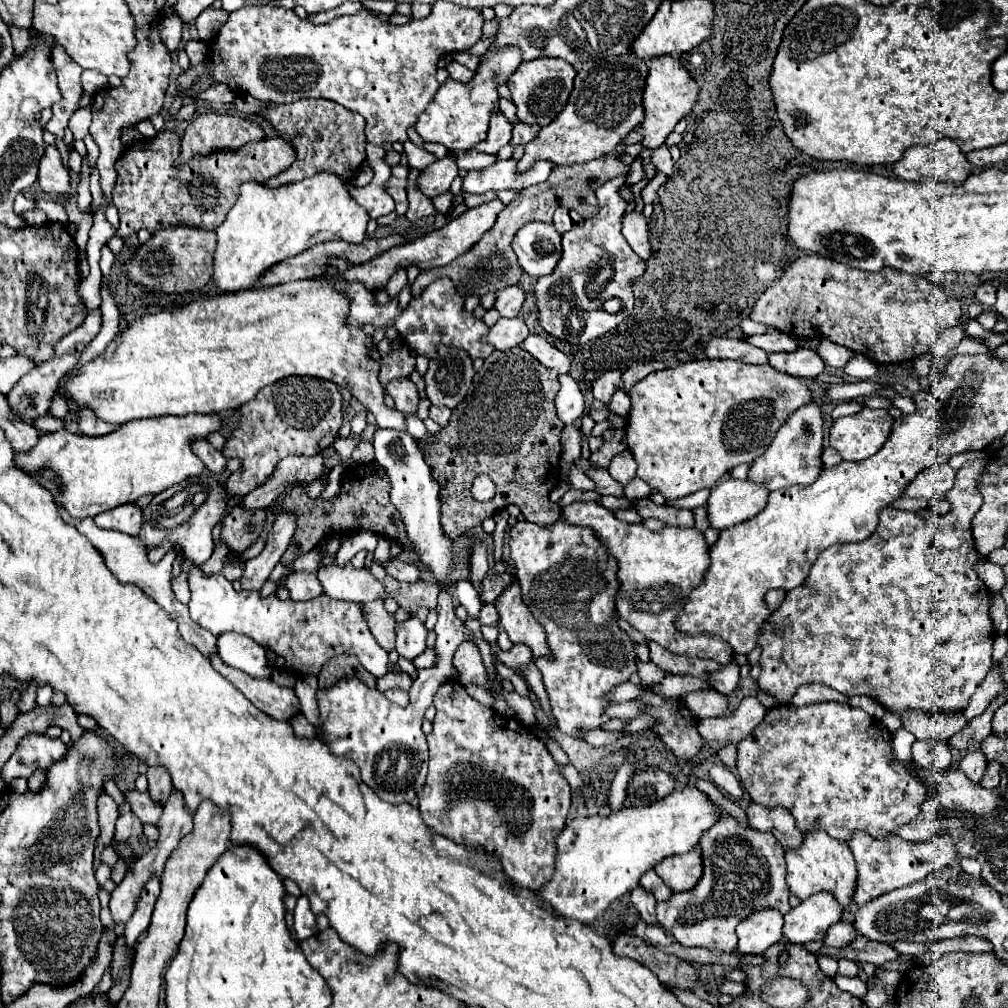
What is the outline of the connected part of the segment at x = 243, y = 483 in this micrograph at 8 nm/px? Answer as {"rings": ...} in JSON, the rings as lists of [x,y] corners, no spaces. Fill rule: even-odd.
{"rings":[[[288,376],[262,388],[254,400],[238,408],[238,428],[228,436],[222,454],[242,460],[242,468],[224,482],[232,498],[240,498],[264,484],[286,456],[314,456],[326,450],[342,426],[342,392],[340,386],[310,376]]]}

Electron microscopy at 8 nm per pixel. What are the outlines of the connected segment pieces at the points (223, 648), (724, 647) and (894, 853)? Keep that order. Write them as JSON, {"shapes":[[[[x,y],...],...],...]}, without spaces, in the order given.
{"shapes":[[[[220,634],[218,654],[228,666],[246,672],[252,678],[272,676],[264,648],[244,634]]],[[[574,502],[562,508],[562,516],[578,526],[588,526],[596,530],[610,554],[620,564],[620,594],[616,594],[616,612],[620,618],[628,620],[634,628],[642,630],[650,640],[664,646],[666,650],[688,656],[706,658],[718,662],[726,668],[732,660],[732,646],[714,634],[688,634],[676,628],[676,618],[684,612],[686,594],[702,586],[704,576],[710,566],[710,546],[698,528],[678,528],[664,526],[660,532],[652,532],[640,524],[628,524],[618,520],[610,510],[598,502]]],[[[856,832],[848,844],[858,866],[858,888],[854,896],[854,902],[858,904],[858,908],[896,888],[918,882],[926,878],[930,872],[942,870],[944,866],[950,866],[956,860],[956,848],[952,846],[950,838],[932,838],[932,842],[912,844],[912,842],[904,842],[900,836],[894,836],[894,834],[888,838],[876,840],[864,832]]]]}

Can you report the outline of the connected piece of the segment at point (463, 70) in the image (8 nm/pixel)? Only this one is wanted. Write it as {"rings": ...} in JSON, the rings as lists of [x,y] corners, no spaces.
{"rings":[[[450,62],[450,64],[446,66],[446,70],[450,72],[450,78],[460,80],[460,82],[468,82],[468,80],[474,76],[472,70],[468,70],[466,66],[462,66],[462,64],[458,64],[458,62]]]}

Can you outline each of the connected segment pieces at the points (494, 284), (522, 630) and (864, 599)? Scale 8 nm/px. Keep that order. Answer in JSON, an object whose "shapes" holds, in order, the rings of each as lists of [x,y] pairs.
{"shapes":[[[[606,154],[602,158],[596,158],[596,160],[590,160],[590,162],[584,162],[584,164],[556,166],[546,182],[522,190],[516,200],[506,204],[506,208],[498,214],[496,224],[484,234],[484,238],[480,242],[476,242],[476,246],[472,246],[468,252],[464,252],[454,262],[450,262],[450,266],[438,266],[438,268],[422,270],[416,278],[416,282],[412,284],[412,296],[420,294],[428,284],[432,284],[438,278],[452,278],[456,282],[460,294],[464,294],[464,296],[468,296],[468,294],[484,296],[486,292],[498,292],[506,286],[520,284],[520,280],[524,276],[524,270],[520,268],[518,258],[516,258],[516,254],[510,246],[516,232],[522,226],[530,224],[530,222],[548,222],[548,224],[552,224],[552,216],[554,216],[556,208],[560,208],[560,206],[574,208],[586,220],[594,218],[600,210],[595,196],[596,188],[602,186],[604,182],[612,180],[612,178],[626,176],[628,172],[630,172],[630,166],[626,166],[616,154],[612,154],[612,156]]],[[[518,582],[508,584],[494,604],[500,614],[500,624],[504,626],[504,630],[508,632],[514,644],[518,642],[528,644],[532,648],[534,658],[548,656],[546,634],[542,626],[536,622],[536,618],[532,616],[532,612],[528,610],[528,606],[524,604]]],[[[988,458],[982,460],[972,460],[964,464],[956,472],[956,484],[952,486],[952,510],[948,514],[940,515],[931,508],[925,508],[918,512],[902,512],[894,508],[884,508],[879,514],[878,532],[872,534],[864,542],[856,544],[834,544],[828,550],[820,554],[820,558],[814,562],[810,576],[806,582],[794,590],[786,592],[786,602],[770,616],[770,620],[764,624],[762,636],[758,638],[758,644],[762,646],[762,672],[758,678],[758,684],[762,690],[772,692],[780,704],[790,704],[792,696],[796,690],[804,684],[824,684],[828,688],[834,688],[842,694],[862,694],[878,700],[890,710],[906,710],[906,708],[918,708],[918,710],[930,710],[930,712],[958,712],[968,706],[970,696],[974,694],[976,686],[984,680],[984,676],[990,670],[992,664],[992,642],[994,642],[994,626],[988,616],[988,588],[984,582],[976,576],[974,572],[974,562],[978,560],[976,548],[974,548],[974,538],[972,538],[972,518],[982,506],[982,494],[980,494],[980,480],[984,476],[984,470],[988,466]]]]}

